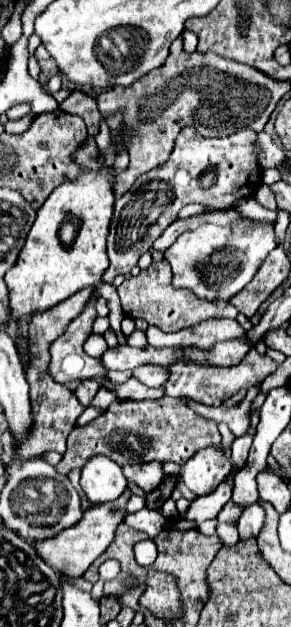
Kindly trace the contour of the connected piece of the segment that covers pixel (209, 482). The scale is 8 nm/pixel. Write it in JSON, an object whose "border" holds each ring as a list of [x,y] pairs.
{"border":[[[209,446],[201,448],[189,458],[189,462],[185,462],[181,470],[181,480],[193,494],[205,496],[211,494],[225,480],[229,472],[231,462],[223,454],[223,450]]]}

